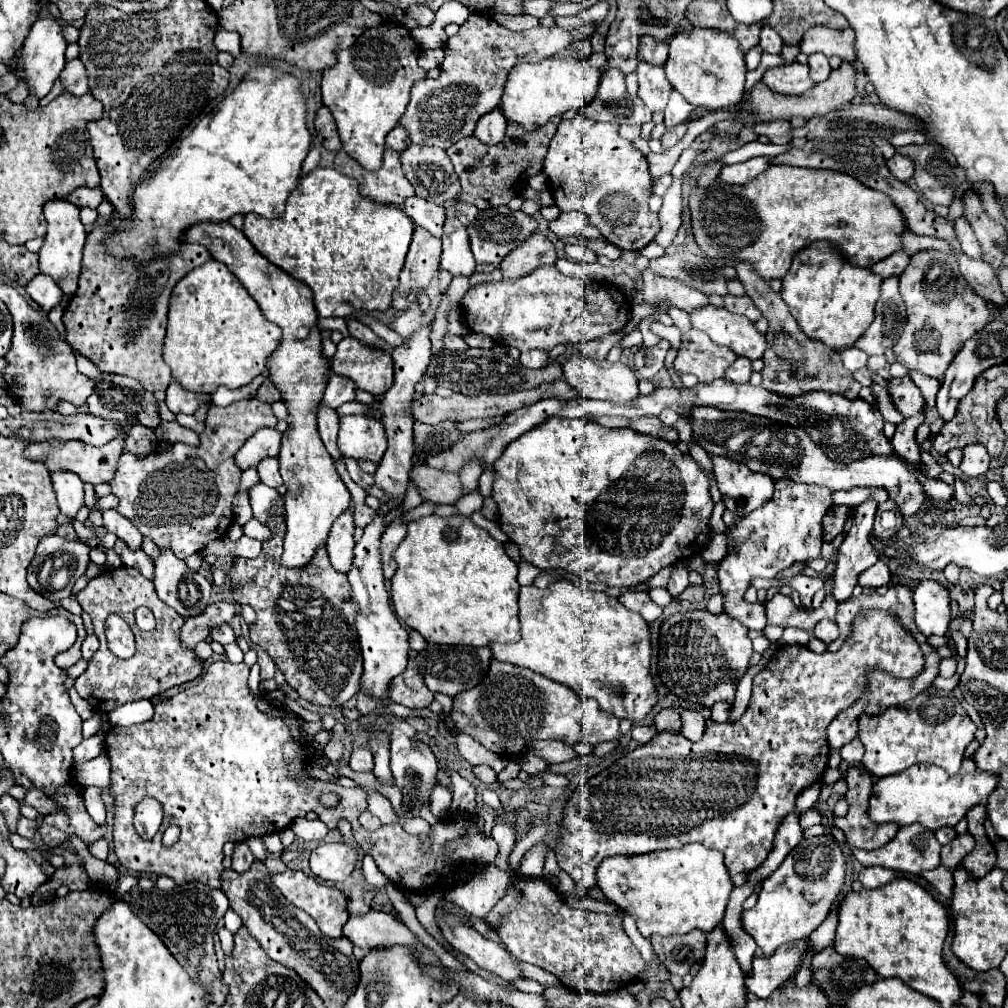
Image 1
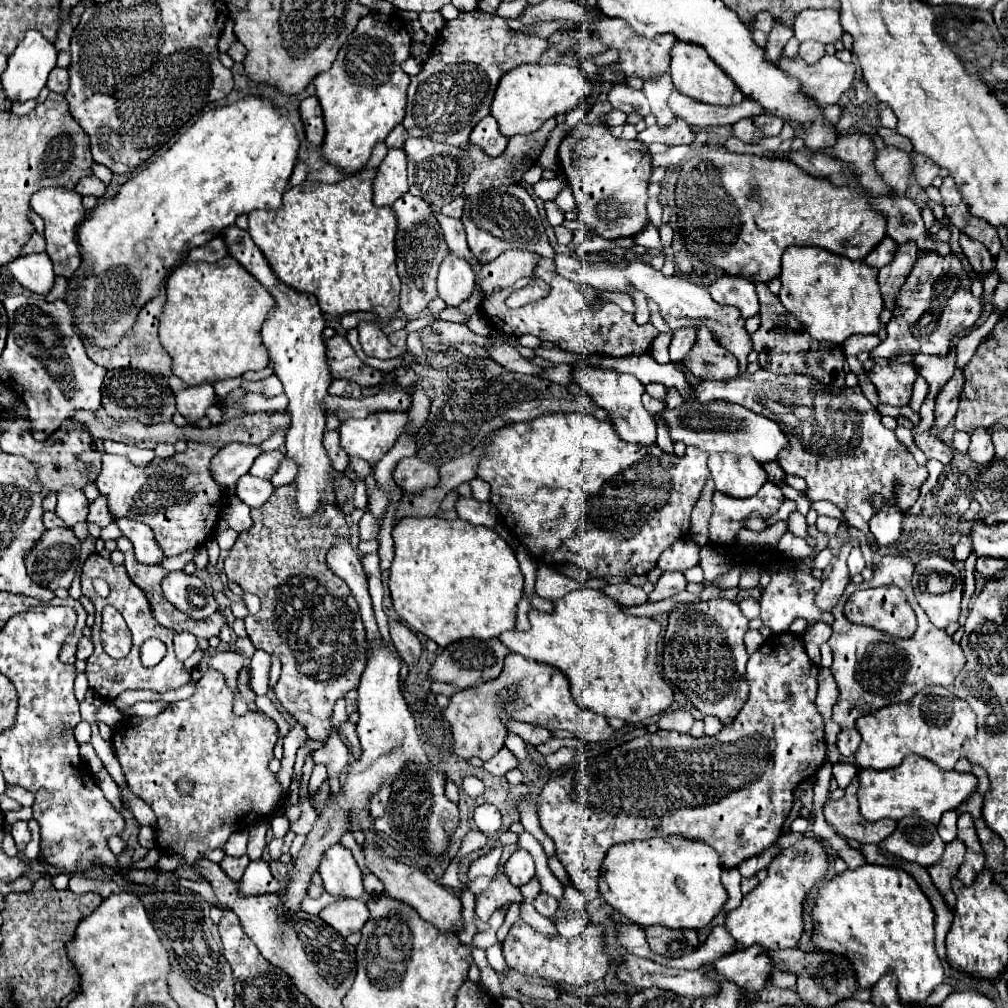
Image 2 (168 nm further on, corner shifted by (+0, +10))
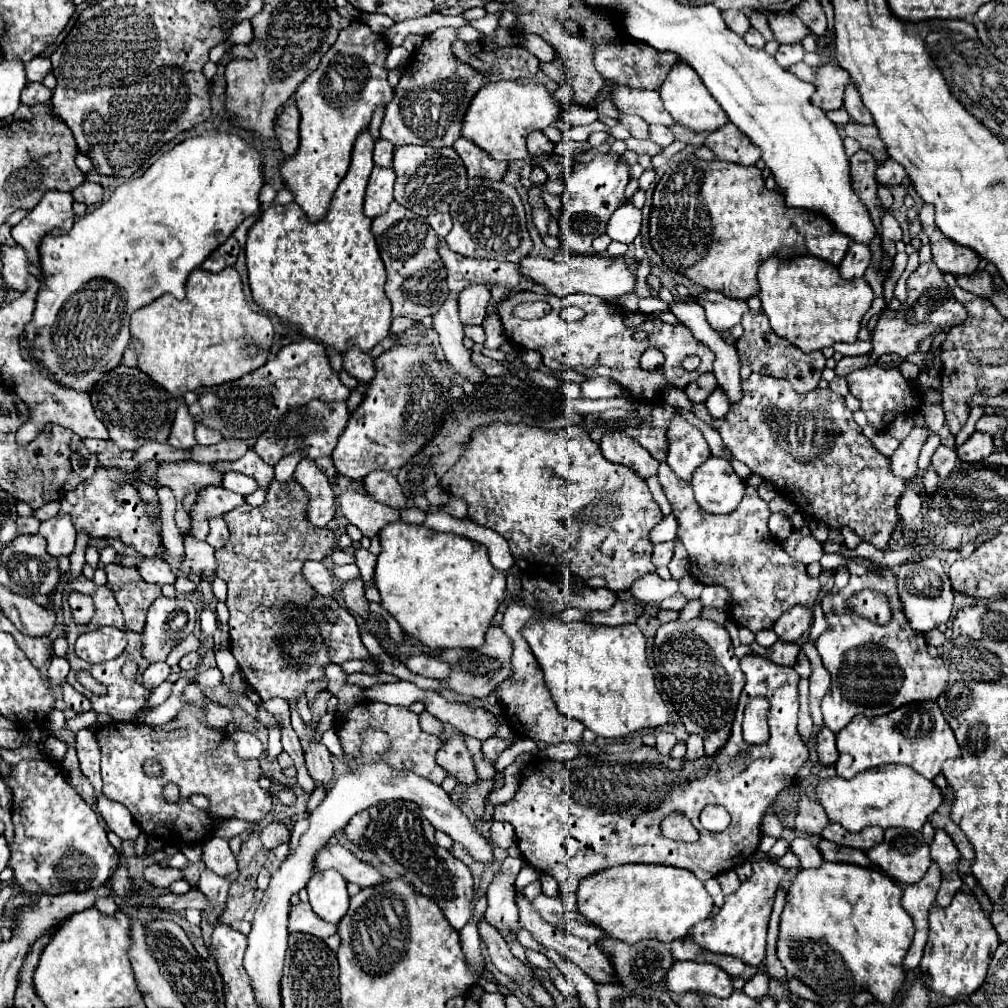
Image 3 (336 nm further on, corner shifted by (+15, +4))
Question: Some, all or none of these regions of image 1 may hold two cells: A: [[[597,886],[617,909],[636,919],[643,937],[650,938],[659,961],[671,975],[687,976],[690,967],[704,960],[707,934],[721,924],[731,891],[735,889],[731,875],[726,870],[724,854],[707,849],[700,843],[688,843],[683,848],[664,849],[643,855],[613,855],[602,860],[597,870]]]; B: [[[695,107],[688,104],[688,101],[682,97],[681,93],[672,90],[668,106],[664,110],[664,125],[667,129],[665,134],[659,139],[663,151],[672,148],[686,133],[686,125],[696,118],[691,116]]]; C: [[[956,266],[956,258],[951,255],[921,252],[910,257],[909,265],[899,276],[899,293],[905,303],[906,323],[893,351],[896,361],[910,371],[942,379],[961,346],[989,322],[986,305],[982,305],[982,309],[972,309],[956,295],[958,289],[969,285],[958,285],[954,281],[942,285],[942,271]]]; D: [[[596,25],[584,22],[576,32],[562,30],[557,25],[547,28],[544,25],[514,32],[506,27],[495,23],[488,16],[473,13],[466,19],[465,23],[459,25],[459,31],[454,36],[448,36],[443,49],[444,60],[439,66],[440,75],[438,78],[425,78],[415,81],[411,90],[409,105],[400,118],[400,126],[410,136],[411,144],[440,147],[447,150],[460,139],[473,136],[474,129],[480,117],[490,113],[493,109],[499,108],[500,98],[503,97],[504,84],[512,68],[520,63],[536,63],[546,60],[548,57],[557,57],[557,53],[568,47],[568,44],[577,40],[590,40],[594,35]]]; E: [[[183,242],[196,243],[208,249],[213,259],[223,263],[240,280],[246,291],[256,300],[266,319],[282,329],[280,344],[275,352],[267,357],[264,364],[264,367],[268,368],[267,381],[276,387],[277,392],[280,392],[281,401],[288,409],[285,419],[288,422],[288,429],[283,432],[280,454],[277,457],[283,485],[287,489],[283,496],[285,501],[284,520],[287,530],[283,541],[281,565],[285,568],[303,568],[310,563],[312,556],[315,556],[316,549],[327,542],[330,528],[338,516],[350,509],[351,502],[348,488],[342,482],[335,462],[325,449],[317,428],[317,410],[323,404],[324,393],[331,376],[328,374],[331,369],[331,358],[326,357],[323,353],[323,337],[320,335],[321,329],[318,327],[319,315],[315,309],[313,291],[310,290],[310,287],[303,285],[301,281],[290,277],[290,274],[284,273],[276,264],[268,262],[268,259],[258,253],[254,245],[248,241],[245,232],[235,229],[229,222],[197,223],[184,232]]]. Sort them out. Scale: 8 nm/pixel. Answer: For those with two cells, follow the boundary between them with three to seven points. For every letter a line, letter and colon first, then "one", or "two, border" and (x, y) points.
A: two, border (706, 934), (694, 928), (683, 934), (661, 935), (655, 933), (650, 938)
B: two, border (691, 116), (684, 122), (667, 130)
C: one
D: one
E: one

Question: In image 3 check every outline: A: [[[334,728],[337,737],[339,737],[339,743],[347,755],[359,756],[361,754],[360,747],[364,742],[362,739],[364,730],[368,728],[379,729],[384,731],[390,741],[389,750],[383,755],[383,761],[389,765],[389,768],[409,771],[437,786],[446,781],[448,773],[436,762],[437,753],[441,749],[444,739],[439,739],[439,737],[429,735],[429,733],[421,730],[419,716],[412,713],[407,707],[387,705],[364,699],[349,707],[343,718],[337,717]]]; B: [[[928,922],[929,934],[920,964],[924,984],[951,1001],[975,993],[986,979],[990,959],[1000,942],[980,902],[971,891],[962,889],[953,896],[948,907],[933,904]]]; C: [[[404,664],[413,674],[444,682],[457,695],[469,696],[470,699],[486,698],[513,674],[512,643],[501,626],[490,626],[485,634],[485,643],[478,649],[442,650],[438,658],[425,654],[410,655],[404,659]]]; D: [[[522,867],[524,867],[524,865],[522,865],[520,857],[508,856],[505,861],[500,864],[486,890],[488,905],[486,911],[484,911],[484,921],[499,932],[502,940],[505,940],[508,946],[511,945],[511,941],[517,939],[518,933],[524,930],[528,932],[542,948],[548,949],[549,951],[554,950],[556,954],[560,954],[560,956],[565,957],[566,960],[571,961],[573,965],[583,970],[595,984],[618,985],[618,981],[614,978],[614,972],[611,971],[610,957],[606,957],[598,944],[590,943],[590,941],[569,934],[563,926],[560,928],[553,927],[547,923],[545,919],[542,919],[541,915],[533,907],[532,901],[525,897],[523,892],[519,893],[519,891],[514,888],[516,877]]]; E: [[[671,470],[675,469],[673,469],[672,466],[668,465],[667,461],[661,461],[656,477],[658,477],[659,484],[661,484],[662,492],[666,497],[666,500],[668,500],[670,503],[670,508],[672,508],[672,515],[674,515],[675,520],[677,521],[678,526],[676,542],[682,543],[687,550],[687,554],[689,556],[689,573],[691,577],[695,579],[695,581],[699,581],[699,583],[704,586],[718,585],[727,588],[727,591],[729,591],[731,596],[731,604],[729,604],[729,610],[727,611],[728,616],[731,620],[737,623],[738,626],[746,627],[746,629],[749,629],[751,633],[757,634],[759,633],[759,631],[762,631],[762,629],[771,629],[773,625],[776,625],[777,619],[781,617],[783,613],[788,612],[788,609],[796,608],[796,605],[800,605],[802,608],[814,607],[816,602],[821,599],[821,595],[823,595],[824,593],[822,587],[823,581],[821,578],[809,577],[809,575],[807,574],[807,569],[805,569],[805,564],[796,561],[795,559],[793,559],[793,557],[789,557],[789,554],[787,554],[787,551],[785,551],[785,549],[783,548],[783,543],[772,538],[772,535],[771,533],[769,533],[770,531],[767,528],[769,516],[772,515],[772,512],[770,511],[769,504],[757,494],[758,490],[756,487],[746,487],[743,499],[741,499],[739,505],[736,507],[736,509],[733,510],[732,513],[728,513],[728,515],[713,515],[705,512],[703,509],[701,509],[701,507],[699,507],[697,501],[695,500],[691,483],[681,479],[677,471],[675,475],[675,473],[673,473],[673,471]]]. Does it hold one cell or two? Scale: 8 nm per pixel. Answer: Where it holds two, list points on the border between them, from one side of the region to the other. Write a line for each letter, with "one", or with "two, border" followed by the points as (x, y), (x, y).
A: one
B: one
C: two, border (437, 658), (444, 660), (450, 666), (449, 675), (444, 681)
D: two, border (515, 889), (513, 900), (517, 907), (519, 925), (522, 929)
E: one

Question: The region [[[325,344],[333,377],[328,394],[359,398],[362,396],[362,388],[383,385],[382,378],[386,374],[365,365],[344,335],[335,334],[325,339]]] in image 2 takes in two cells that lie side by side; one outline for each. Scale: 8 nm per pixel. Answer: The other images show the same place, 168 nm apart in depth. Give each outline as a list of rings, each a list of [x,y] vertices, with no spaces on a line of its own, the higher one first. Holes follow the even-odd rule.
[[[335,334],[334,337],[325,339],[325,344],[333,378],[355,381],[360,388],[383,385],[382,378],[385,378],[386,374],[365,365],[344,335]]]
[[[333,378],[328,394],[333,396],[355,397],[362,396],[362,388],[355,381],[350,381],[344,378]]]

